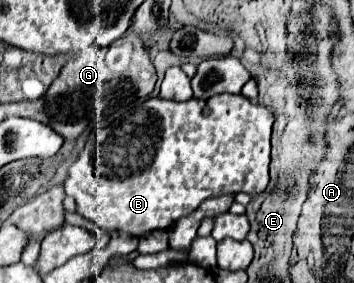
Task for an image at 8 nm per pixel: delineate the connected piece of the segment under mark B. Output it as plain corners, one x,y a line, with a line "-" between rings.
219,94
209,100
191,98
185,102
149,98
113,126
93,130
77,160
69,166
65,192
75,198
75,212
95,222
103,232
143,236
153,230
167,230
179,218
197,210
207,198
239,192
261,194
269,184
271,126
273,112
261,104
251,104
241,94

